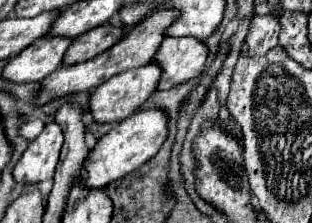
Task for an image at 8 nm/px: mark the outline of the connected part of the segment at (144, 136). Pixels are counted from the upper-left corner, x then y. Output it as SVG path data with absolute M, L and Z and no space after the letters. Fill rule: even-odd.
M161 108L139 110L129 118L115 124L105 136L95 142L95 148L87 156L87 164L83 164L85 186L87 188L105 188L109 182L119 180L133 170L141 168L149 158L153 158L169 134L169 116Z

